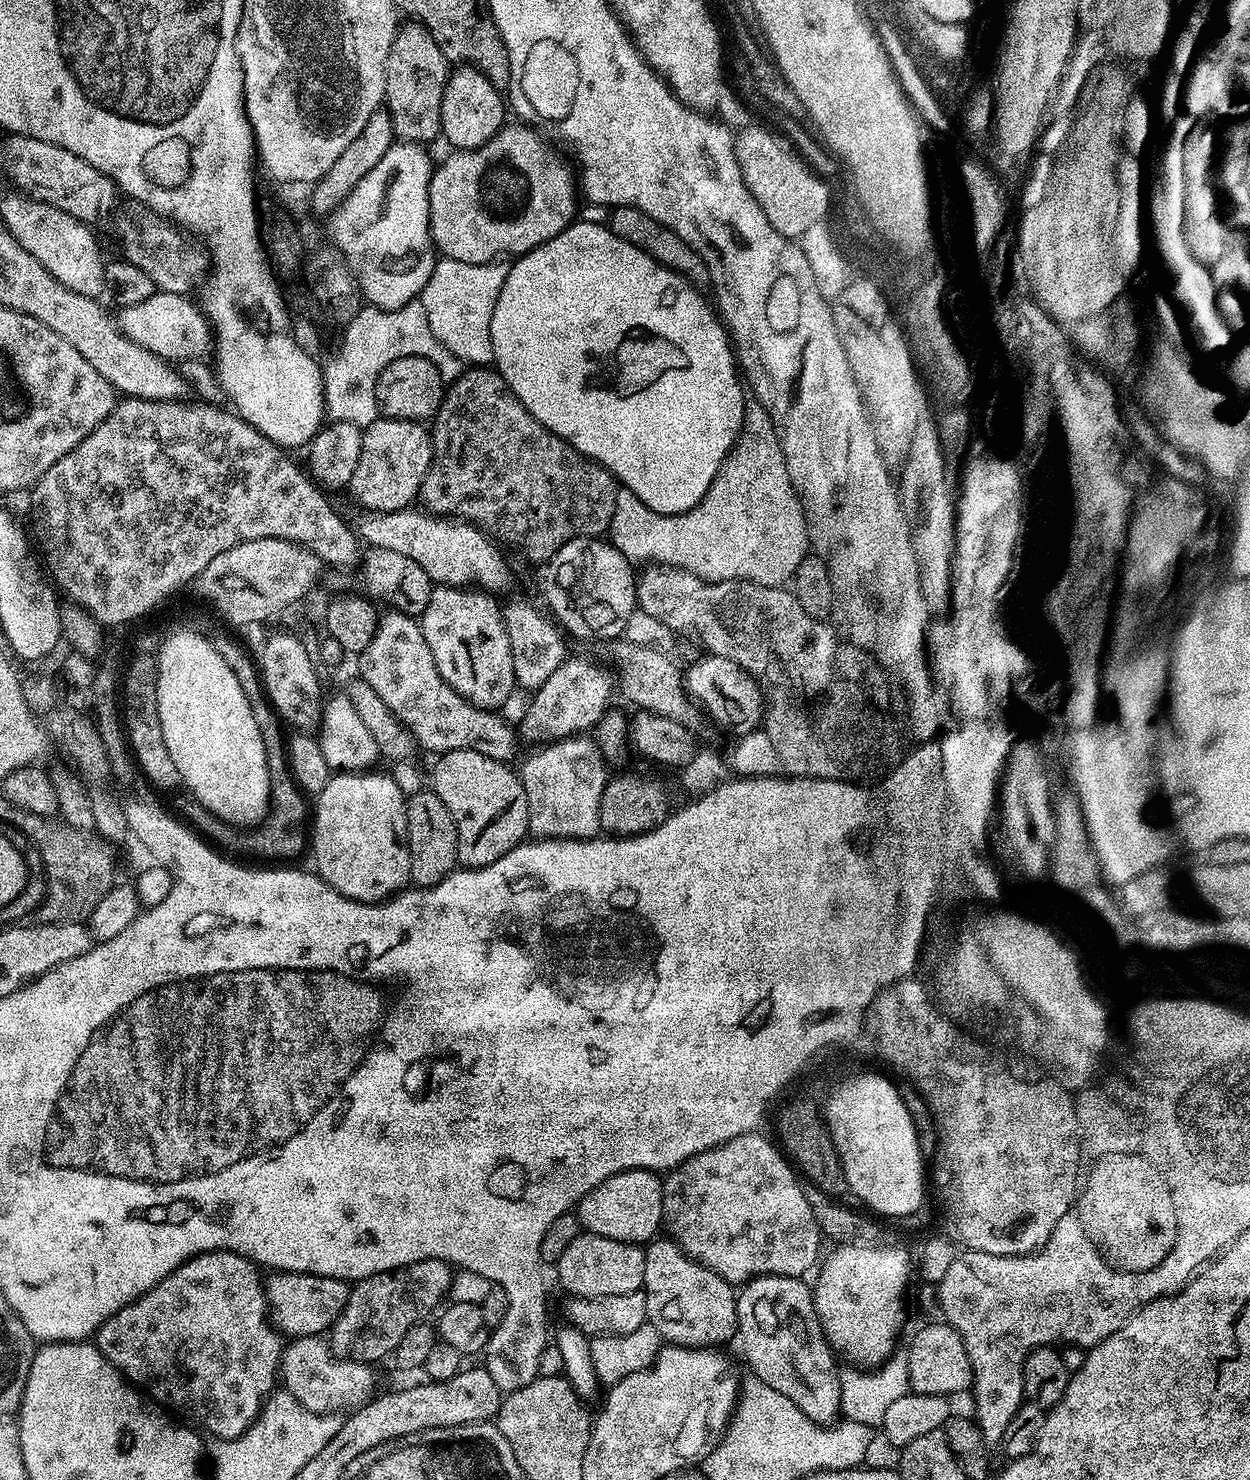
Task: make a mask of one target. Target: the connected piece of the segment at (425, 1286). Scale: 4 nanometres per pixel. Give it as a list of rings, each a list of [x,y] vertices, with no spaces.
[[[419,1260],[393,1272],[355,1281],[342,1314],[330,1329],[332,1353],[339,1359],[369,1366],[375,1365],[375,1360],[384,1360],[387,1356],[389,1359],[395,1353],[398,1342],[402,1342],[406,1330],[421,1323],[427,1312],[435,1313],[441,1307],[440,1299],[443,1301],[447,1297],[453,1275],[453,1265],[444,1260]]]

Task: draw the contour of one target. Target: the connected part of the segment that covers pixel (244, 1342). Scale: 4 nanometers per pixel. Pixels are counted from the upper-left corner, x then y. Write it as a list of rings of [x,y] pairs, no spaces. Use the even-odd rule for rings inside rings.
[[[204,1252],[201,1256],[191,1256],[185,1264],[178,1266],[158,1286],[151,1288],[146,1294],[142,1294],[134,1302],[130,1302],[118,1314],[114,1314],[107,1322],[96,1331],[94,1343],[100,1353],[108,1359],[115,1368],[120,1369],[124,1379],[135,1387],[143,1390],[155,1403],[171,1410],[173,1413],[181,1412],[192,1420],[197,1420],[206,1431],[216,1440],[236,1440],[240,1435],[260,1417],[260,1409],[265,1400],[272,1395],[278,1384],[280,1371],[280,1359],[284,1353],[285,1341],[281,1333],[274,1327],[268,1314],[268,1299],[264,1293],[265,1281],[260,1280],[261,1269],[237,1252]]]

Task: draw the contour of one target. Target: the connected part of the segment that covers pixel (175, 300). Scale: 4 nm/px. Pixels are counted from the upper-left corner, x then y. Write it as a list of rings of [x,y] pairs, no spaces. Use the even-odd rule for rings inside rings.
[[[159,290],[153,291],[152,295],[147,296],[142,302],[119,309],[118,327],[120,331],[126,334],[126,338],[138,342],[138,346],[158,354],[163,360],[169,362],[180,362],[176,360],[200,360],[207,352],[209,355],[210,349],[214,344],[214,333],[212,325],[208,322],[208,317],[204,315],[203,311],[193,301],[193,305],[190,301],[191,299],[188,296],[179,296],[178,294],[170,294],[169,292],[161,292]]]

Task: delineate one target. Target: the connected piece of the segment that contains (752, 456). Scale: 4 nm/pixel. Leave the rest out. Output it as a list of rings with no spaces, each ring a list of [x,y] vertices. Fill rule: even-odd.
[[[753,403],[751,407],[743,409],[743,423],[736,442],[720,462],[707,491],[687,510],[664,515],[643,504],[629,488],[617,487],[616,501],[612,503],[612,519],[606,524],[607,535],[610,543],[628,561],[648,560],[644,562],[669,564],[671,568],[681,568],[703,580],[751,580],[767,588],[791,581],[798,562],[810,552],[808,520],[790,482],[786,458],[782,454],[778,434],[770,422],[770,414],[761,404]]]

